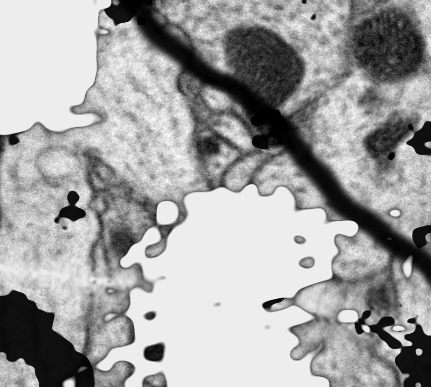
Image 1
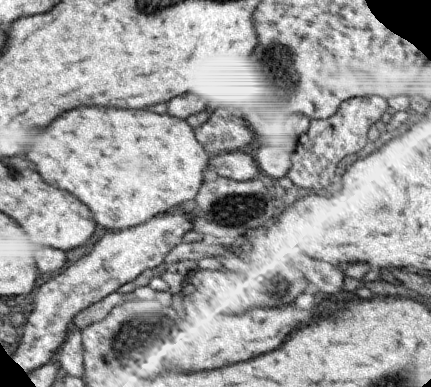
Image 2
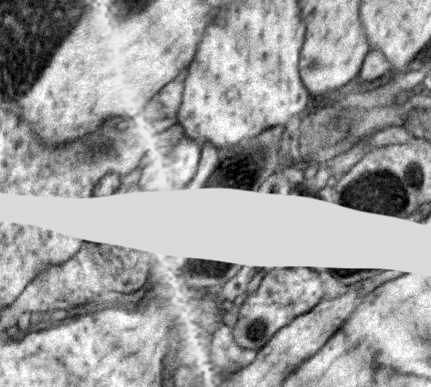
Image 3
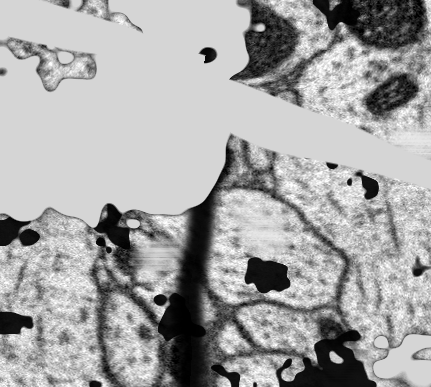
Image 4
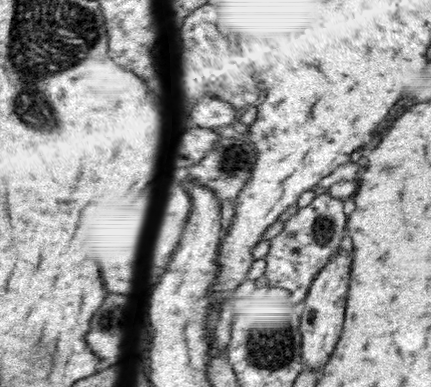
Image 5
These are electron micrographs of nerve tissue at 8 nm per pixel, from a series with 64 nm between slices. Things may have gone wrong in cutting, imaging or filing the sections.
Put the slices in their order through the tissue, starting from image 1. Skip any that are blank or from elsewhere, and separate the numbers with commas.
1, 4, 5, 2, 3

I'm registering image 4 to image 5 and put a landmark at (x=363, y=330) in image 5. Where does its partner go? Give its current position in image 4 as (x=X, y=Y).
(x=73, y=340)

